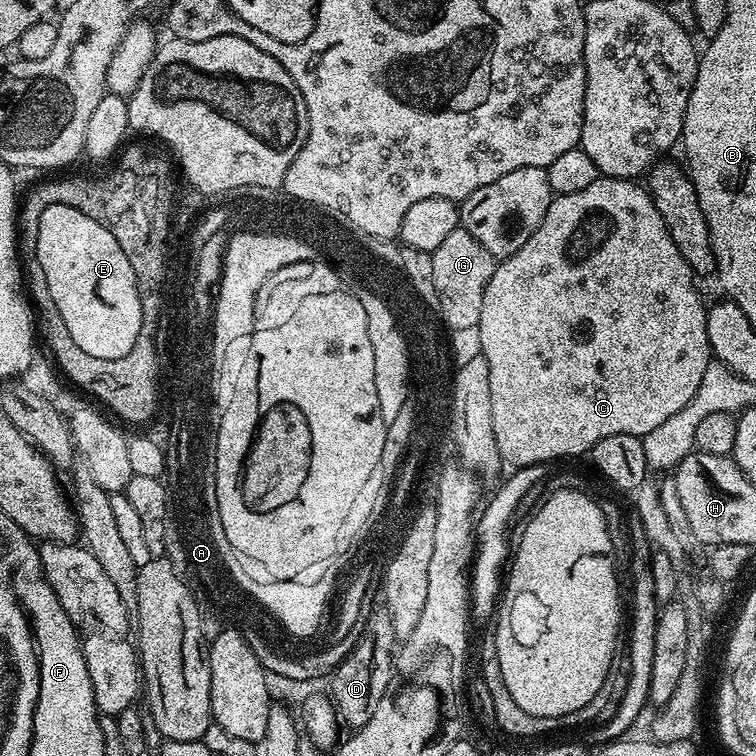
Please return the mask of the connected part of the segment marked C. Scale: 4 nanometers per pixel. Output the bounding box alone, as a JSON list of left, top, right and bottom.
[479,175,713,468]

